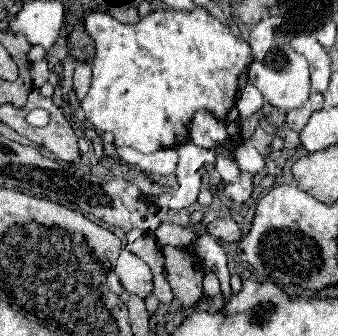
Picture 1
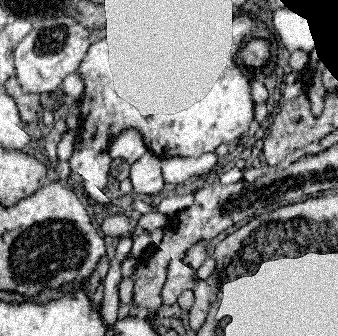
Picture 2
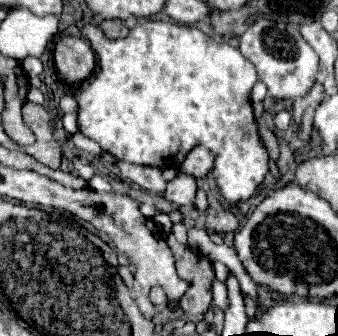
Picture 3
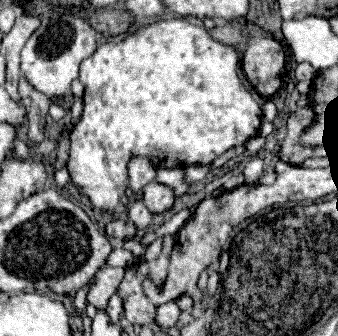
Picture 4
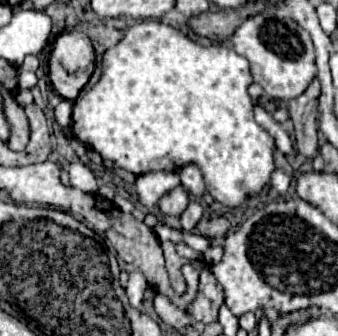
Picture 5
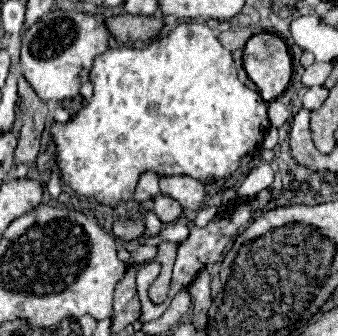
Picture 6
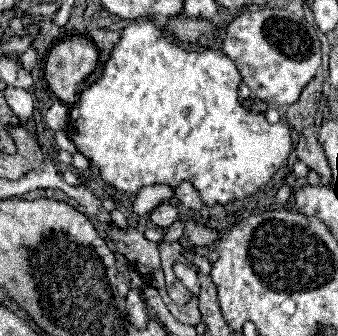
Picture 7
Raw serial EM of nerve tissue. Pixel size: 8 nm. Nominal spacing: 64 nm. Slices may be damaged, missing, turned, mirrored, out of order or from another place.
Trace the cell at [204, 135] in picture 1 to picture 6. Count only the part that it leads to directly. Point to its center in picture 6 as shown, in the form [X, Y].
[148, 187]

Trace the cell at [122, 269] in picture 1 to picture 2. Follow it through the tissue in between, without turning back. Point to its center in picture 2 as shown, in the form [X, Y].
[194, 258]

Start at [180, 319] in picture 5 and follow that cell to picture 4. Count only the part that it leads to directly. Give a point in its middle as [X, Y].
[168, 315]

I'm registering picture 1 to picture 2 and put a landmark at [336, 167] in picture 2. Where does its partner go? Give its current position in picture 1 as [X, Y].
[1, 162]

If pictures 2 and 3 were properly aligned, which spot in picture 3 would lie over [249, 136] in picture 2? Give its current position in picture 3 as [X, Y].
[82, 142]

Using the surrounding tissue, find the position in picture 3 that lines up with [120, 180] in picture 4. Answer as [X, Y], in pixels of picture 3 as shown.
[214, 176]

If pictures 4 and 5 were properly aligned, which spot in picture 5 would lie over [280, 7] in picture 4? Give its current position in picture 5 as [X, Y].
[57, 0]

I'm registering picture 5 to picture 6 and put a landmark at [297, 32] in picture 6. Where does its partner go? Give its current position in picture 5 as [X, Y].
[40, 32]

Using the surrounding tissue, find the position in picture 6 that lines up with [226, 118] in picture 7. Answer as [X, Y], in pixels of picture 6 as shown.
[110, 117]

